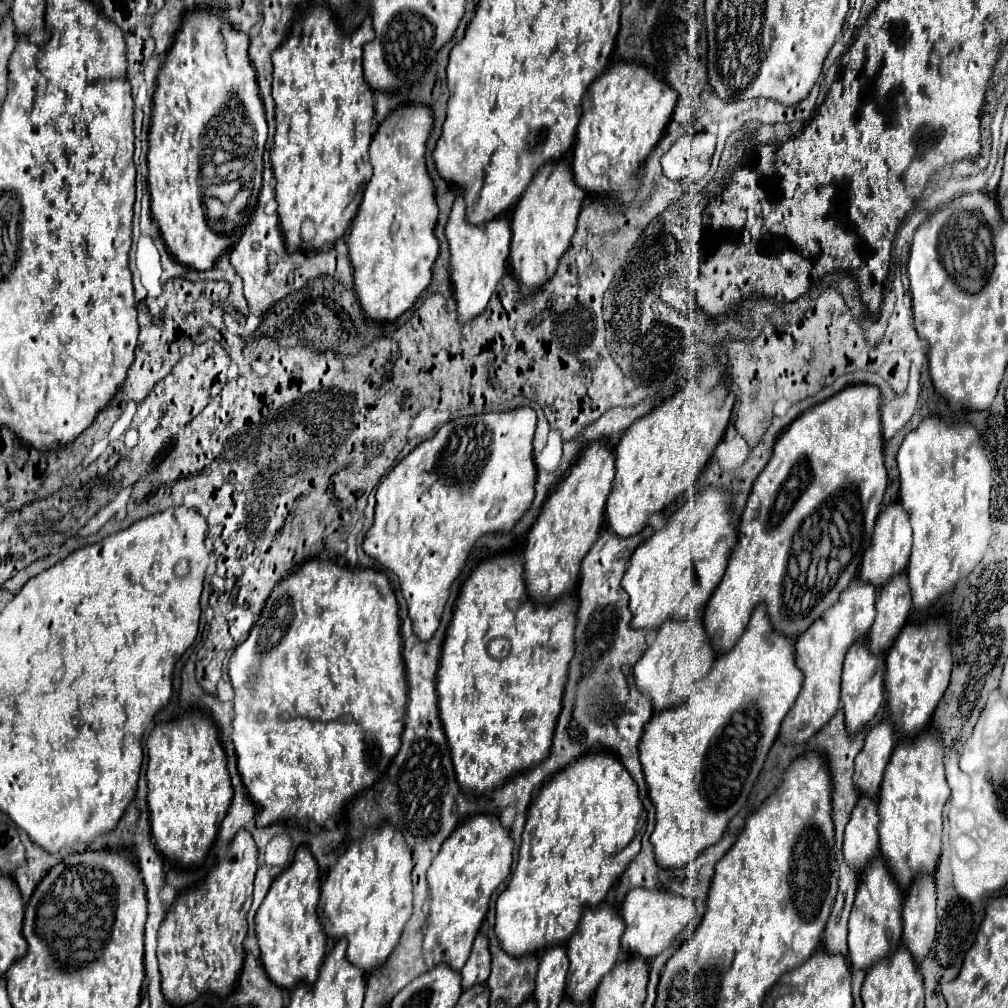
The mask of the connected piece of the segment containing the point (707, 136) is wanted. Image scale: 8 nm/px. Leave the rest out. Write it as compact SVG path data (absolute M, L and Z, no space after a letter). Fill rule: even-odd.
M711 133L685 135L661 157L663 173L669 179L699 181L709 171L713 151L715 135Z

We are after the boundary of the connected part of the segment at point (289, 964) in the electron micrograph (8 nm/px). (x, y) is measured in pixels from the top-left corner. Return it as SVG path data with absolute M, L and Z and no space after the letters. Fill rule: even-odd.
M307 845L297 847L291 865L271 883L271 889L255 917L255 931L259 937L261 963L269 979L281 989L293 989L299 981L315 981L319 965L325 957L327 935L323 933L317 905L319 905L321 871Z

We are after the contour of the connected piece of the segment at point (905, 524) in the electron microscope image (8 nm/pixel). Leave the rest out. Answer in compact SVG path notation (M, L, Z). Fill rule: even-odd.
M895 501L889 507L885 507L879 513L879 517L877 517L871 545L863 553L863 561L861 561L861 571L859 571L861 581L873 583L877 587L885 585L895 573L903 573L907 569L909 553L911 553L911 523L909 523L909 513L907 513L907 509L899 501Z

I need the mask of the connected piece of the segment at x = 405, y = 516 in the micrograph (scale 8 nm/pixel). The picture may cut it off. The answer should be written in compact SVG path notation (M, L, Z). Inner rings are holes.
M529 407L505 413L483 413L445 423L431 439L403 457L377 487L375 521L365 535L363 549L369 557L391 569L401 583L415 633L429 641L441 621L449 587L465 567L465 561L479 537L511 531L535 497L533 433L537 417Z

